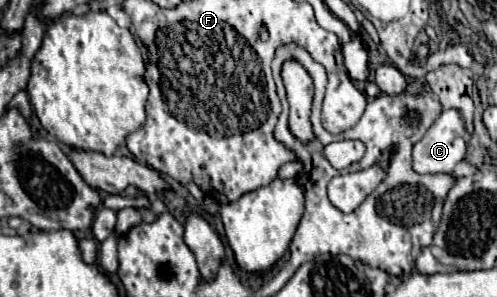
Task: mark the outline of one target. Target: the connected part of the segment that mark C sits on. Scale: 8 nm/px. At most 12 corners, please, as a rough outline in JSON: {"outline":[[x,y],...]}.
{"outline":[[443,110],[413,146],[413,170],[449,174],[465,156],[465,126]]}

